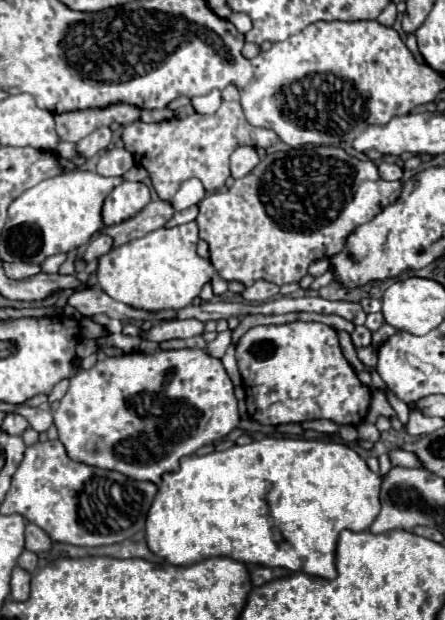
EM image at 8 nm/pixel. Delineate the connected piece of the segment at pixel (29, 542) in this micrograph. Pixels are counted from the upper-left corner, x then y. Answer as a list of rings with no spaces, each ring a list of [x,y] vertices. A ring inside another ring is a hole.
[[[27,523],[25,527],[25,549],[33,551],[33,553],[41,553],[41,551],[49,551],[53,545],[53,541],[49,539],[49,535],[39,529],[33,523]]]

